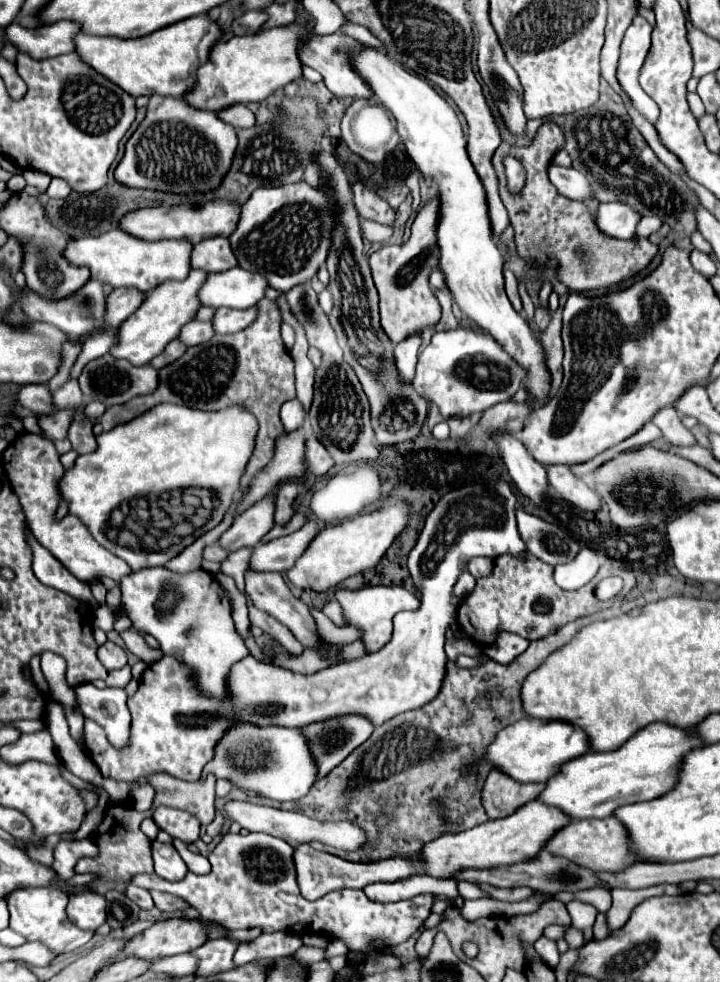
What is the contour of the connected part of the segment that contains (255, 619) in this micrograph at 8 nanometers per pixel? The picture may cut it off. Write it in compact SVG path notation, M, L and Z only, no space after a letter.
M251 605L249 607L249 619L251 619L251 625L257 625L263 633L267 633L275 641L279 641L285 647L285 651L289 651L293 655L299 655L299 651L303 651L303 645L295 639L295 635L283 623L279 623L277 619L273 619L271 615L259 611L259 609L255 609Z

